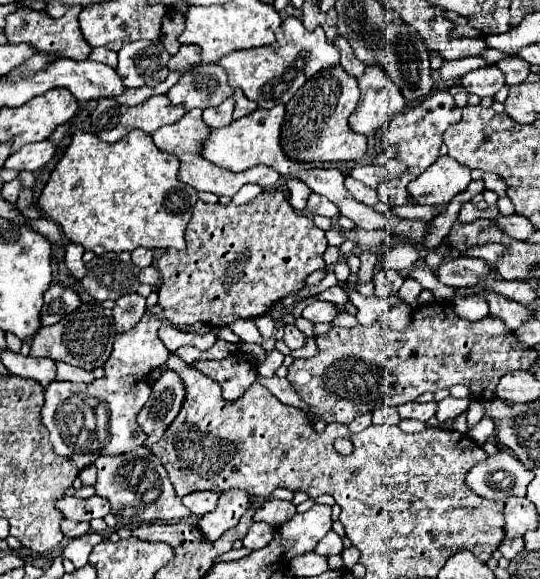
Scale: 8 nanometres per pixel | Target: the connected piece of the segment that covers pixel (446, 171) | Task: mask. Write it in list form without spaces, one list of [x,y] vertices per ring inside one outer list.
[[[440,156],[430,168],[408,184],[408,194],[414,204],[434,206],[436,214],[442,214],[452,196],[466,190],[472,180],[470,172],[470,168],[458,164],[454,158]]]

